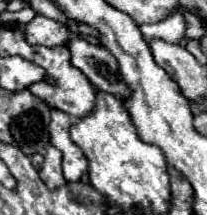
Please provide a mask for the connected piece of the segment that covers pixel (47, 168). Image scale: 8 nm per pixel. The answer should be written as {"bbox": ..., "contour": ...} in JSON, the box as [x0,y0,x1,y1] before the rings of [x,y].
{"bbox":[39,145,67,189],"contour":[[[53,145],[47,147],[45,163],[43,163],[39,175],[49,189],[55,189],[55,187],[67,183],[65,177],[63,177],[63,171],[61,171],[61,157],[63,157],[63,153],[59,153],[59,149],[55,149]]]}

